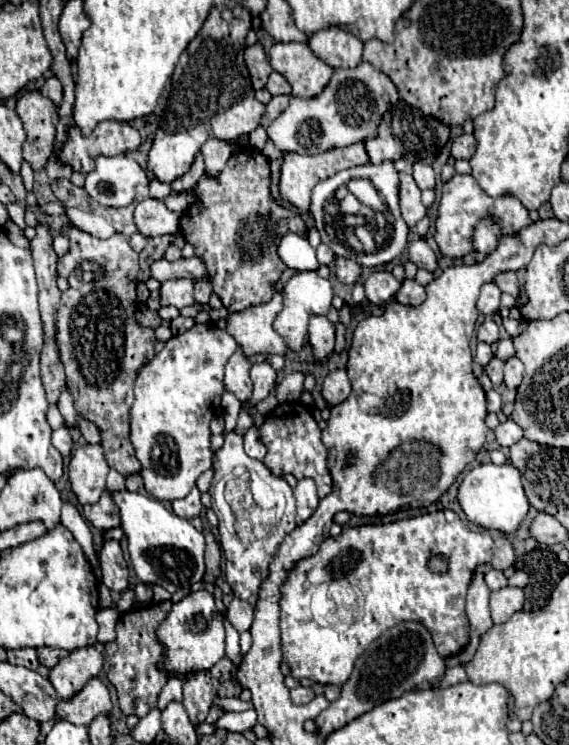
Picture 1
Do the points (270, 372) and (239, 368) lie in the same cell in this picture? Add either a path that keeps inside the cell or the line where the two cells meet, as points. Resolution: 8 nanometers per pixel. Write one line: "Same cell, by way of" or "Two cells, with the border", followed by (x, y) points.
Two cells, with the border (245, 404), (249, 401), (249, 398), (251, 398), (252, 396), (252, 380), (250, 377), (250, 369), (252, 364)

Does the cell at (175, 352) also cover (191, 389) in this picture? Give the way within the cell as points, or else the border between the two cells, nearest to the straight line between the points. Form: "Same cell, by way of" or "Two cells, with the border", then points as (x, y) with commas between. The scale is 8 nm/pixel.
Same cell, by way of (181, 370)

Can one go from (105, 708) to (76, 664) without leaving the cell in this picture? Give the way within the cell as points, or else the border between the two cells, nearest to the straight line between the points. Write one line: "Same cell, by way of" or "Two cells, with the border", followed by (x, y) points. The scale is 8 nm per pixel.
Two cells, with the border (58, 699), (71, 699), (91, 678), (98, 677)

